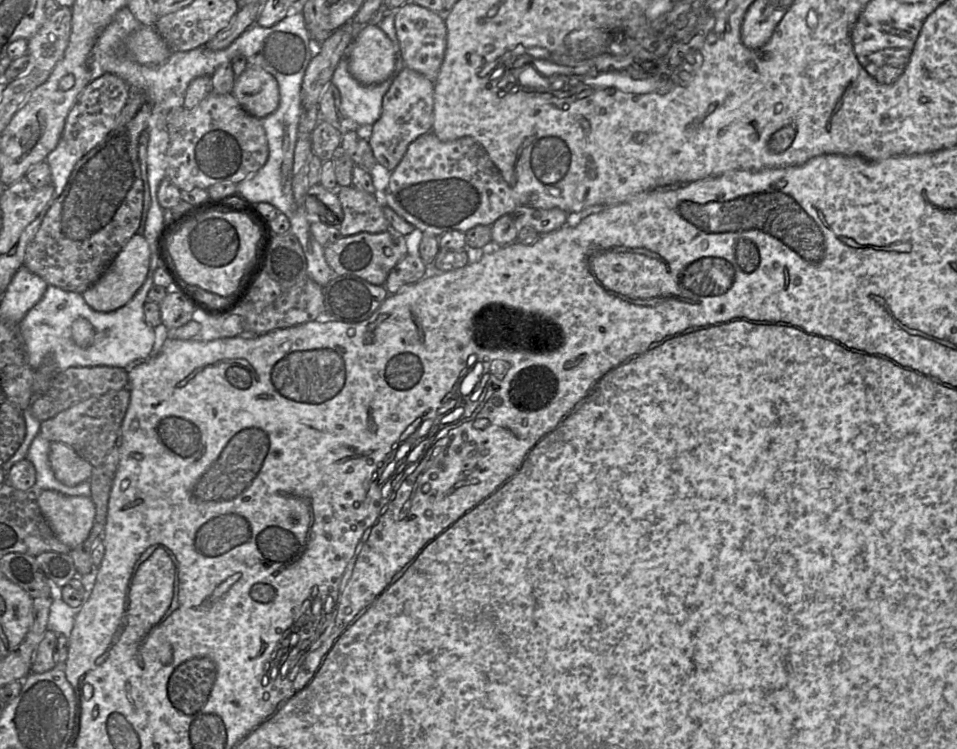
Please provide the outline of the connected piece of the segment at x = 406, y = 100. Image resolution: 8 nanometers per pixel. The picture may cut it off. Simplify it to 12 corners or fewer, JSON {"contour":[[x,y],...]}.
{"contour":[[404,67],[369,144],[390,172],[432,130],[434,82]]}

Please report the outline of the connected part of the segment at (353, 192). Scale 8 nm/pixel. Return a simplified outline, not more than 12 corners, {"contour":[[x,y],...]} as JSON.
{"contour":[[339,187],[342,236],[390,229],[381,199]]}

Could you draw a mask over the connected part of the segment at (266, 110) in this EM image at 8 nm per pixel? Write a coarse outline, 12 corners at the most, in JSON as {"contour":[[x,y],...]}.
{"contour":[[247,66],[232,94],[262,119],[279,105],[274,76]]}

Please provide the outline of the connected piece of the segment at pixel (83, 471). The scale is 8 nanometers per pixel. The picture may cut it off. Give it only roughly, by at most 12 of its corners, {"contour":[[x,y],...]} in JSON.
{"contour":[[51,442],[49,463],[69,487],[89,480],[88,461],[60,442]]}

